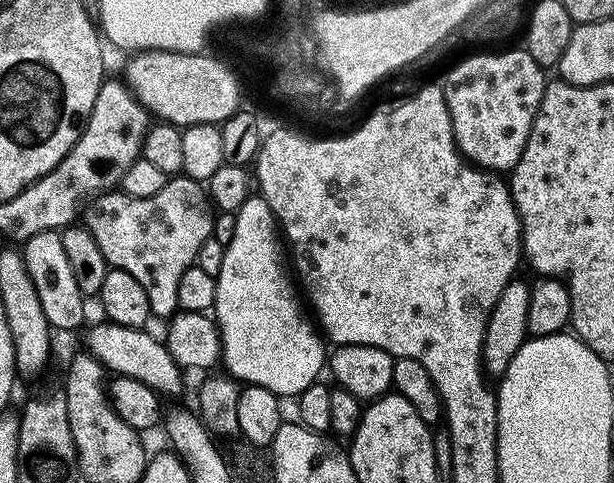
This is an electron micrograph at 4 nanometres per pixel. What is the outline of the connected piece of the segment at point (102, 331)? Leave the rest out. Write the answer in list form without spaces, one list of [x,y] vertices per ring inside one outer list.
[[[110,323],[102,324],[95,326],[92,324],[86,330],[88,333],[85,349],[102,363],[108,374],[115,377],[137,379],[141,383],[145,383],[145,387],[149,387],[164,398],[182,395],[184,370],[179,368],[173,355],[169,355],[166,344],[160,338],[158,341],[147,329],[130,329]]]

